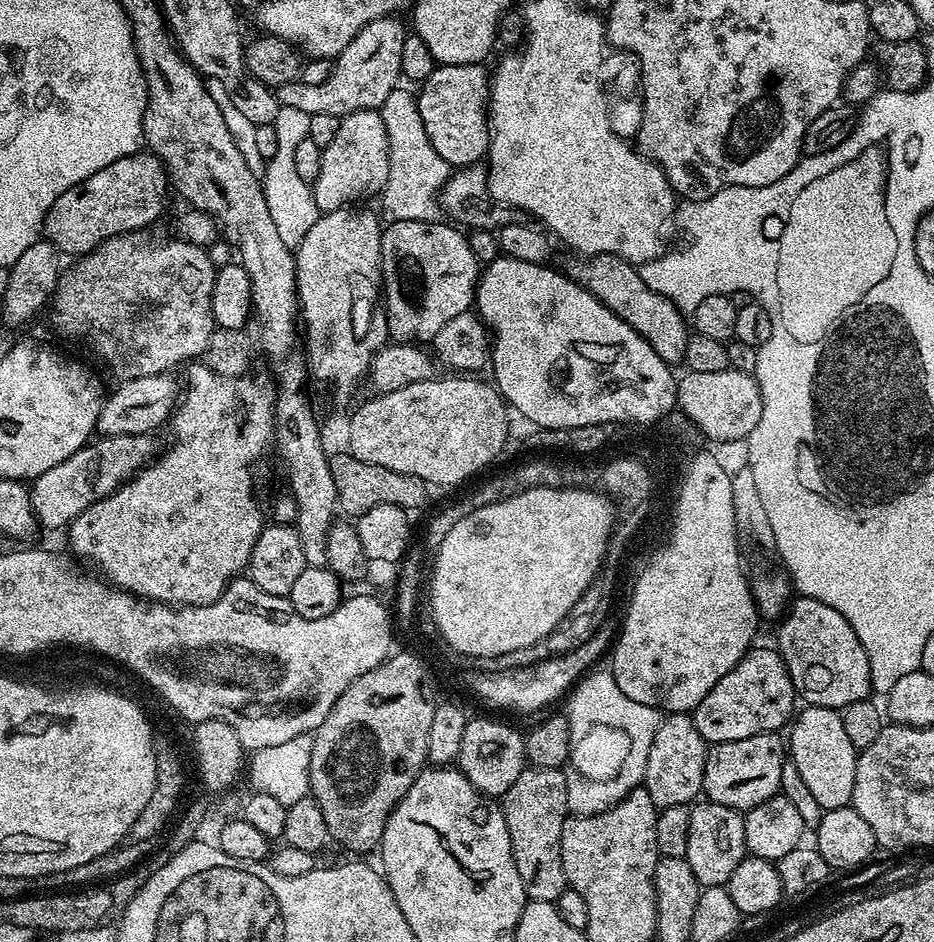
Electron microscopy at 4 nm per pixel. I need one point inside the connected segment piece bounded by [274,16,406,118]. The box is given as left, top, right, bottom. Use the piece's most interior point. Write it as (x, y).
(363, 75)

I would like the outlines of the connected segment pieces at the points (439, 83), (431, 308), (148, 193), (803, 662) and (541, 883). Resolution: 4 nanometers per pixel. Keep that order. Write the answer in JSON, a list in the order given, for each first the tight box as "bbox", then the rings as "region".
[{"bbox":[418,63,490,170],"region":[[[483,63],[442,64],[436,66],[418,88],[418,111],[426,135],[438,154],[456,170],[479,165],[488,154],[490,72],[484,67]]]},{"bbox":[382,221,482,344],"region":[[[394,221],[382,231],[382,296],[385,301],[388,299],[388,332],[397,344],[432,342],[450,318],[473,307],[482,265],[474,258],[474,250],[470,250],[468,236],[459,227],[442,223]]]},{"bbox":[43,150,170,257],"region":[[[141,150],[135,152],[133,156],[118,158],[118,162],[110,162],[110,166],[98,170],[98,174],[90,174],[90,178],[78,182],[78,186],[70,186],[70,190],[66,190],[66,194],[62,194],[58,202],[50,206],[44,219],[43,239],[49,240],[65,257],[82,257],[110,238],[124,236],[128,232],[139,233],[140,228],[154,223],[164,212],[168,188],[170,192],[168,169],[164,167],[163,161],[152,155],[151,151]]]},{"bbox":[774,596,873,710],"region":[[[800,596],[789,603],[776,632],[774,647],[784,659],[792,689],[805,705],[814,708],[843,710],[850,702],[867,700],[873,695],[870,658],[858,642],[850,622],[838,610],[809,596]]]},{"bbox":[502,766,570,902],"region":[[[526,766],[518,774],[514,786],[502,797],[506,830],[510,830],[510,846],[514,866],[522,874],[522,886],[528,900],[554,902],[568,887],[562,862],[562,826],[570,815],[568,777],[559,768]]]}]

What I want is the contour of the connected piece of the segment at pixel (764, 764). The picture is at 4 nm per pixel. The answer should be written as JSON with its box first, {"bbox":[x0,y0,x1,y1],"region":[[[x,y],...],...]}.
{"bbox":[703,732,786,810],"region":[[[774,732],[754,734],[750,738],[738,738],[738,742],[714,744],[708,749],[706,766],[704,767],[703,795],[713,804],[721,804],[727,808],[747,810],[766,802],[780,792],[782,766],[786,759],[786,744],[780,741],[781,737]]]}

